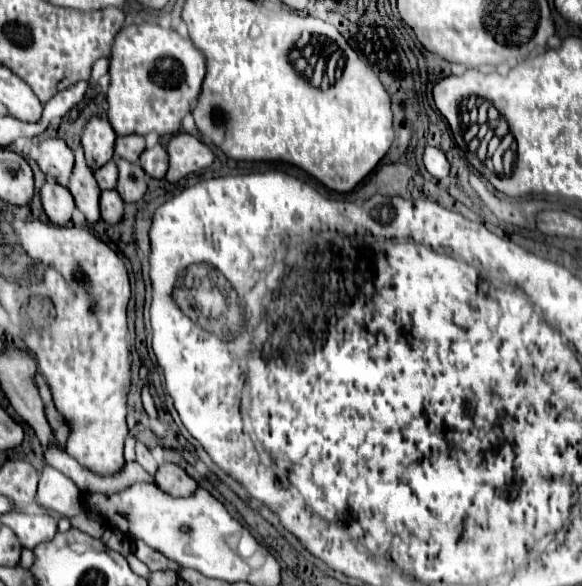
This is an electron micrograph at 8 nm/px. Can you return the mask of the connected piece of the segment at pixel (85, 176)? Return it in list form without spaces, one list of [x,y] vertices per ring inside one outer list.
[[[78,157],[74,163],[74,171],[70,177],[70,193],[76,201],[76,207],[86,215],[88,221],[100,219],[98,199],[100,199],[100,187],[94,181],[94,175],[90,167],[86,165],[84,157]]]

